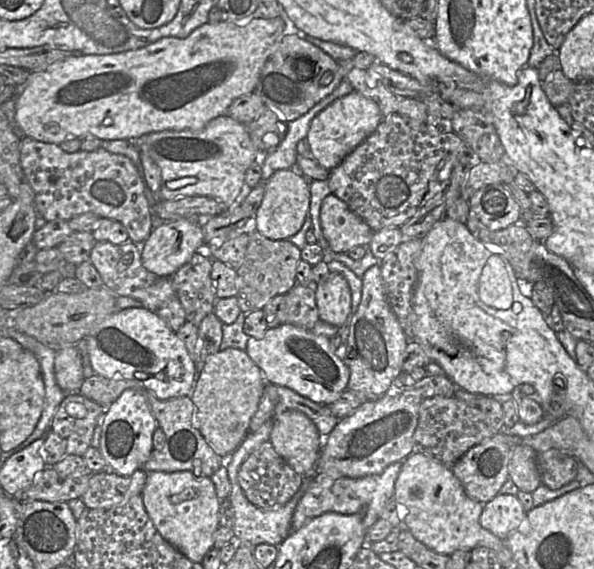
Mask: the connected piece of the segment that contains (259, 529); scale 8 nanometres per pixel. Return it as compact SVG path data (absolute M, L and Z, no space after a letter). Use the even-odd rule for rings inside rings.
M237 483L231 484L229 502L234 513L232 526L240 544L279 546L291 533L291 520L303 490L299 490L286 504L273 510L255 506Z

